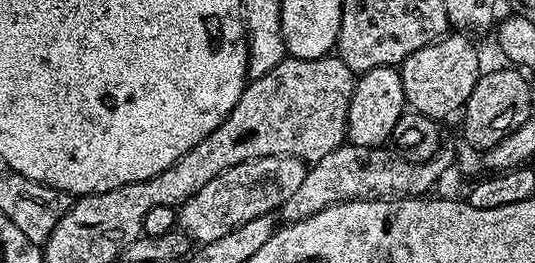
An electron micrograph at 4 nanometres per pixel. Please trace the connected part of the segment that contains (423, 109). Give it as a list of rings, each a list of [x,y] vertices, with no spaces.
[[[453,32],[448,36],[432,42],[430,46],[419,48],[419,52],[411,52],[401,61],[400,71],[403,80],[403,92],[410,111],[425,114],[428,118],[444,120],[464,107],[467,96],[471,96],[471,88],[475,88],[477,79],[483,73],[481,58],[473,47],[472,37],[461,32]]]

